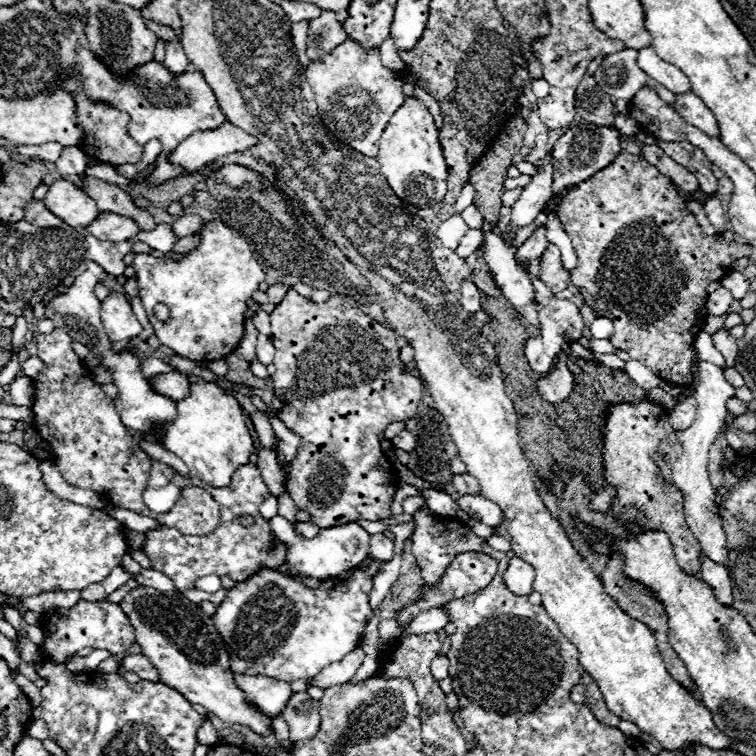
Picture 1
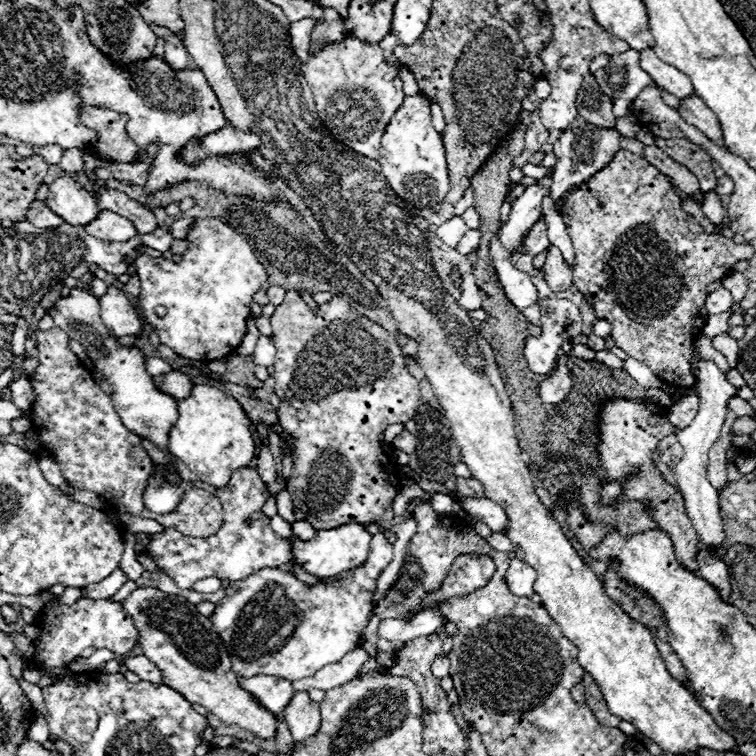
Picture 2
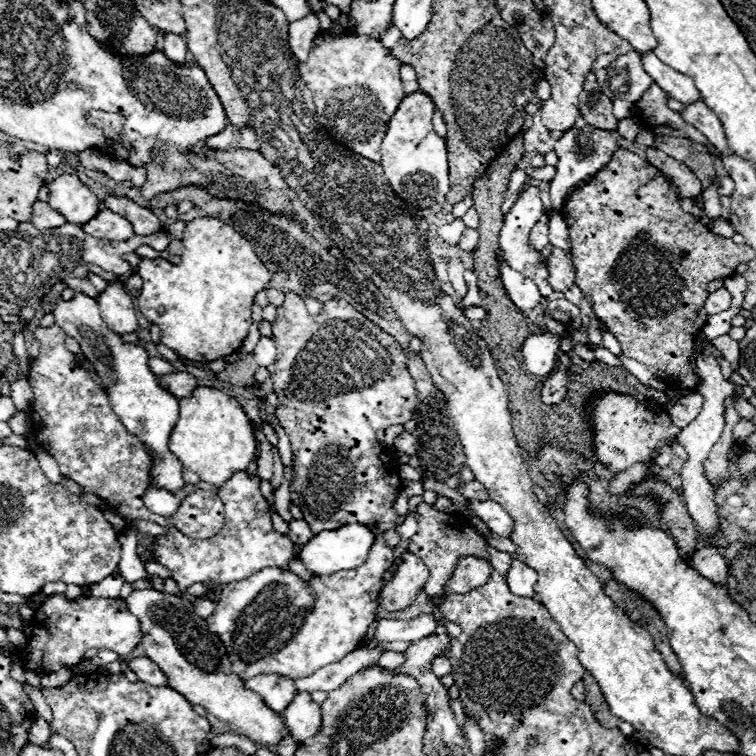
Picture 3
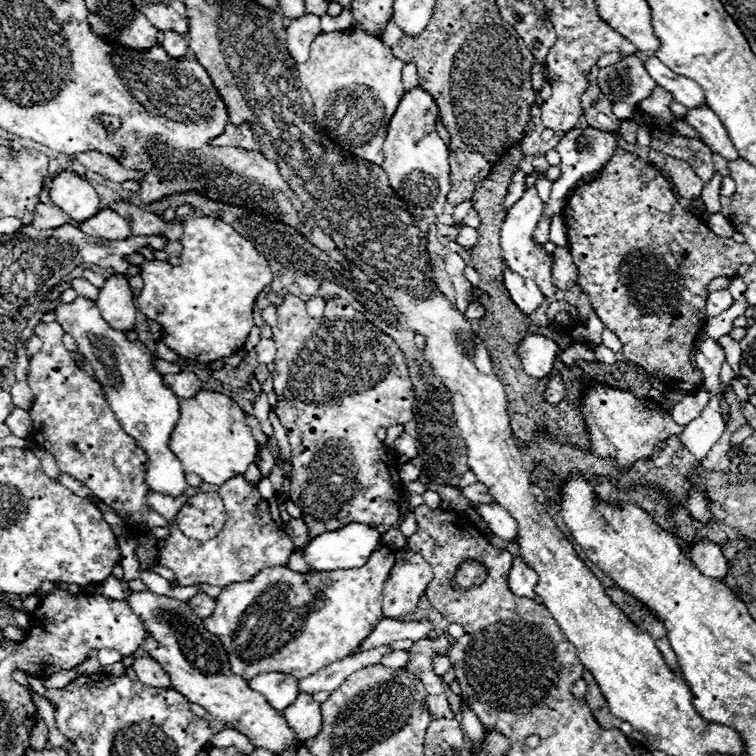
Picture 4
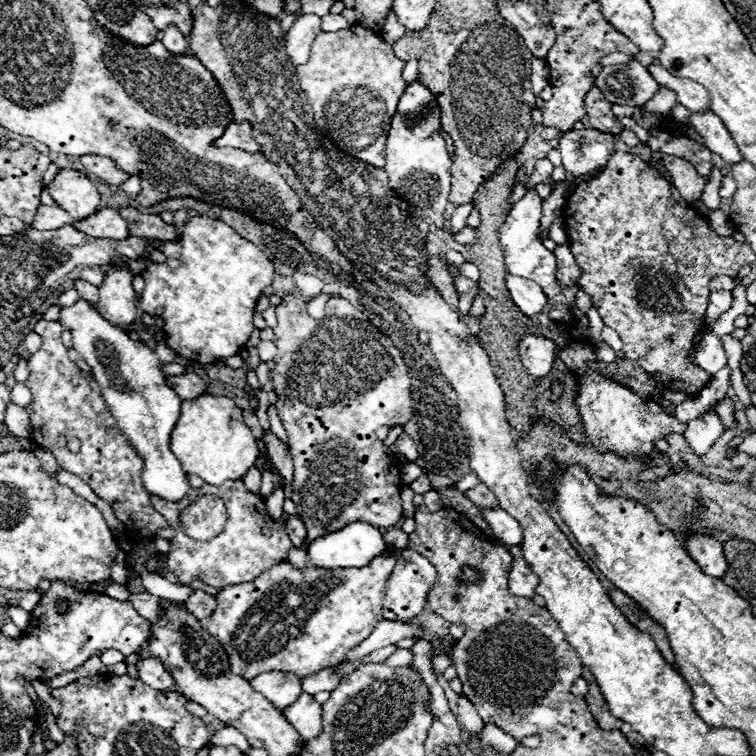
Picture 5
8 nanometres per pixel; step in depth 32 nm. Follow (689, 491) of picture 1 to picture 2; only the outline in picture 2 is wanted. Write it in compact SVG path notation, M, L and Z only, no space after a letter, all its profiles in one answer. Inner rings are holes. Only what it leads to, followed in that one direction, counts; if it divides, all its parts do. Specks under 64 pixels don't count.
M698 360L696 362L696 396L700 398L700 408L696 418L692 420L692 424L684 430L676 432L678 442L684 448L684 458L678 462L678 466L674 468L674 478L678 482L678 490L684 496L686 502L686 514L696 530L698 540L702 542L702 546L706 550L712 550L714 558L724 558L722 554L722 544L724 544L724 528L722 528L722 518L718 514L718 490L710 486L708 482L708 474L706 474L706 464L708 464L708 450L712 448L712 444L720 438L720 430L724 426L726 420L726 402L736 394L736 388L726 380L726 376L722 374L722 370L708 360Z

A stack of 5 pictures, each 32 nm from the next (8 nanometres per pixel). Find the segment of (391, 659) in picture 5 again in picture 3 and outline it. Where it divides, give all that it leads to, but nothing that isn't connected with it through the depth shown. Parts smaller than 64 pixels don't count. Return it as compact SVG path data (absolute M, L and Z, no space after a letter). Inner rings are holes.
M384 652L380 658L378 658L378 666L386 668L386 670L392 670L396 666L400 666L404 662L404 656L400 652Z

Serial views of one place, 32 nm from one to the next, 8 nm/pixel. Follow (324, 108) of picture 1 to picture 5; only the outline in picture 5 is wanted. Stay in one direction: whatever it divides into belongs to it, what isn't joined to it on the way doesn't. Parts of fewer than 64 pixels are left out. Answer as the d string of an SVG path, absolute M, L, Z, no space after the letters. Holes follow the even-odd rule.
M352 26L338 32L322 32L312 42L306 64L296 68L302 90L308 94L318 128L348 154L384 168L384 144L390 118L404 94L404 60L394 56L390 44L380 34Z

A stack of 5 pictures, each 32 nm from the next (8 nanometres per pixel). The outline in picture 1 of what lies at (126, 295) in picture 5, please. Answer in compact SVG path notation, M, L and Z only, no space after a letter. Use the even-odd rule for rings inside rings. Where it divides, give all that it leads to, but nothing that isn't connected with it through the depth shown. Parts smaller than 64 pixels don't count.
M112 292L102 302L100 314L102 314L102 324L104 324L104 330L110 338L110 342L130 340L142 332L142 326L140 326L136 314L132 312L128 298L120 292Z

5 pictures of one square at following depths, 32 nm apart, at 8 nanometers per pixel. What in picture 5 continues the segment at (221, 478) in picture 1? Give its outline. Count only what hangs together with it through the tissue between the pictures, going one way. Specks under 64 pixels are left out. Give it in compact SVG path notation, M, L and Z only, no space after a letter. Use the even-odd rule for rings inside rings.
M200 394L196 400L184 400L180 420L172 430L170 450L182 462L186 474L200 476L206 484L220 486L226 480L244 478L250 466L256 464L260 450L250 428L244 424L242 410L226 396Z

